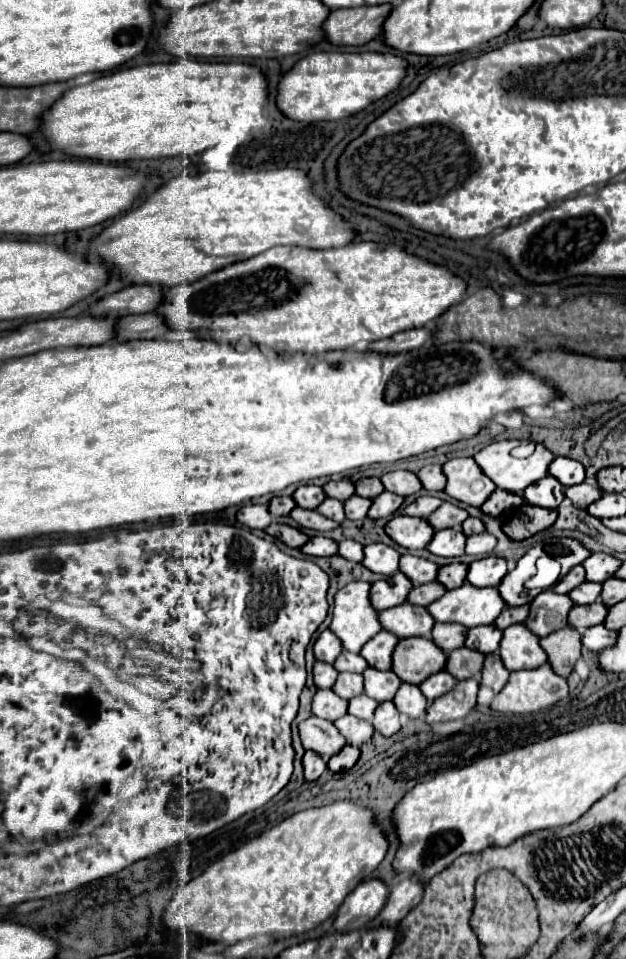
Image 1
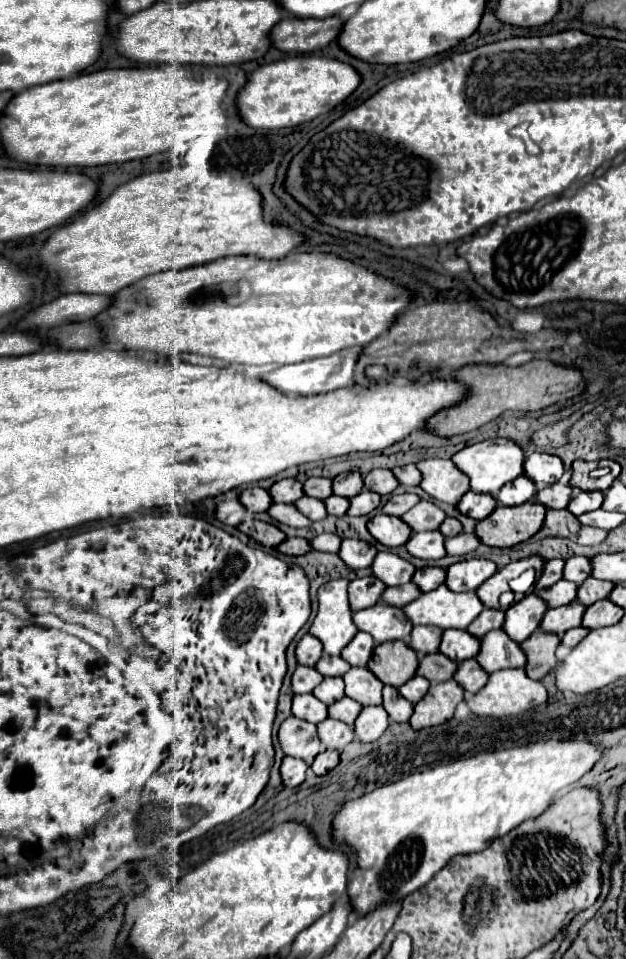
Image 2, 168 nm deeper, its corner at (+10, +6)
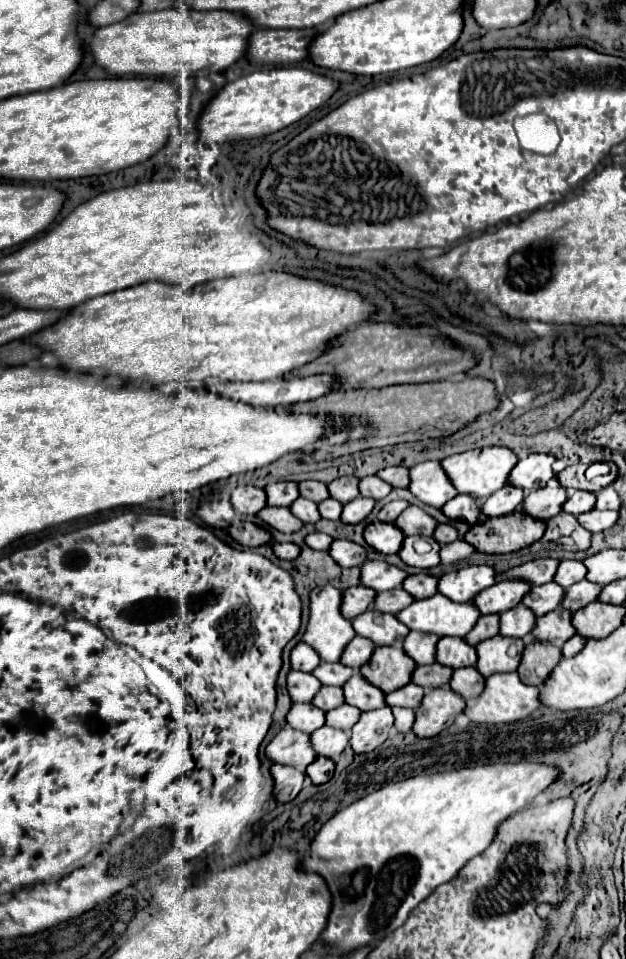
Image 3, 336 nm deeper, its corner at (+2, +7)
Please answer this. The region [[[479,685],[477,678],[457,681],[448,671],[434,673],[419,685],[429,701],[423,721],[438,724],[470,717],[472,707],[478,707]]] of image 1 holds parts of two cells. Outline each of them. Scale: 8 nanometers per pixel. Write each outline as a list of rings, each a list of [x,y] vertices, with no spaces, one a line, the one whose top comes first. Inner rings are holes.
[[[438,671],[424,680],[419,687],[424,697],[431,702],[452,690],[456,683],[457,680],[448,671]]]
[[[477,678],[457,681],[448,693],[429,702],[423,721],[438,724],[470,717],[472,707],[478,707],[477,693],[480,683]]]

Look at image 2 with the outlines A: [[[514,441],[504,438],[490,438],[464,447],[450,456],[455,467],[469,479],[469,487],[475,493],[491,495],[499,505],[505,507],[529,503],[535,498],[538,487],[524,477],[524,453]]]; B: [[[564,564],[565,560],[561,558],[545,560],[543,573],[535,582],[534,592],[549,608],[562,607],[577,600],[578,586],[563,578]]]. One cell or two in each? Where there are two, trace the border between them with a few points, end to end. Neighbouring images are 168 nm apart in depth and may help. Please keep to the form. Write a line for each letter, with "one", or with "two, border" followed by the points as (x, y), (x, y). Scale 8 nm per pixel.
A: two, border (521, 475), (508, 481), (495, 497)
B: two, border (563, 578), (547, 587), (535, 587)

